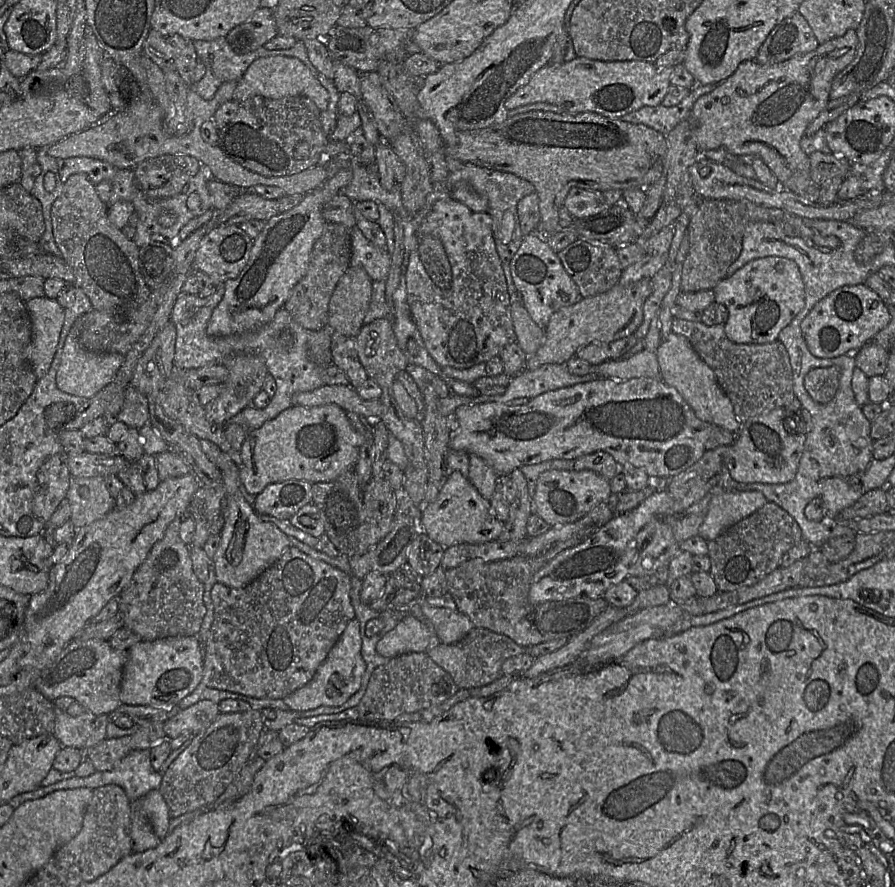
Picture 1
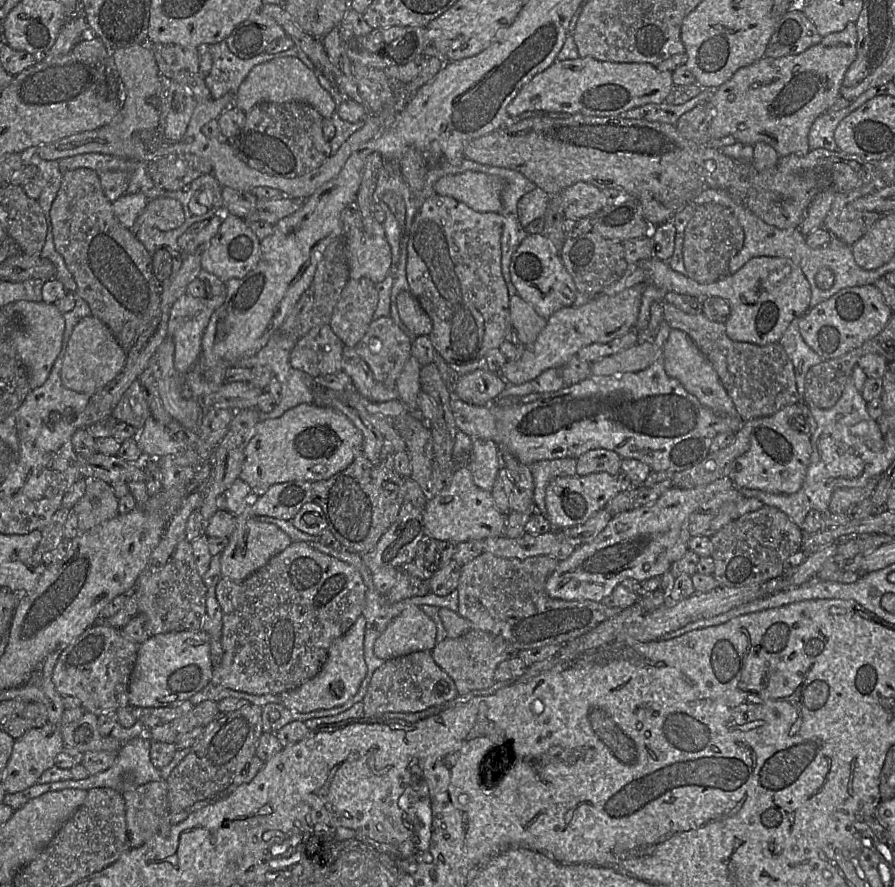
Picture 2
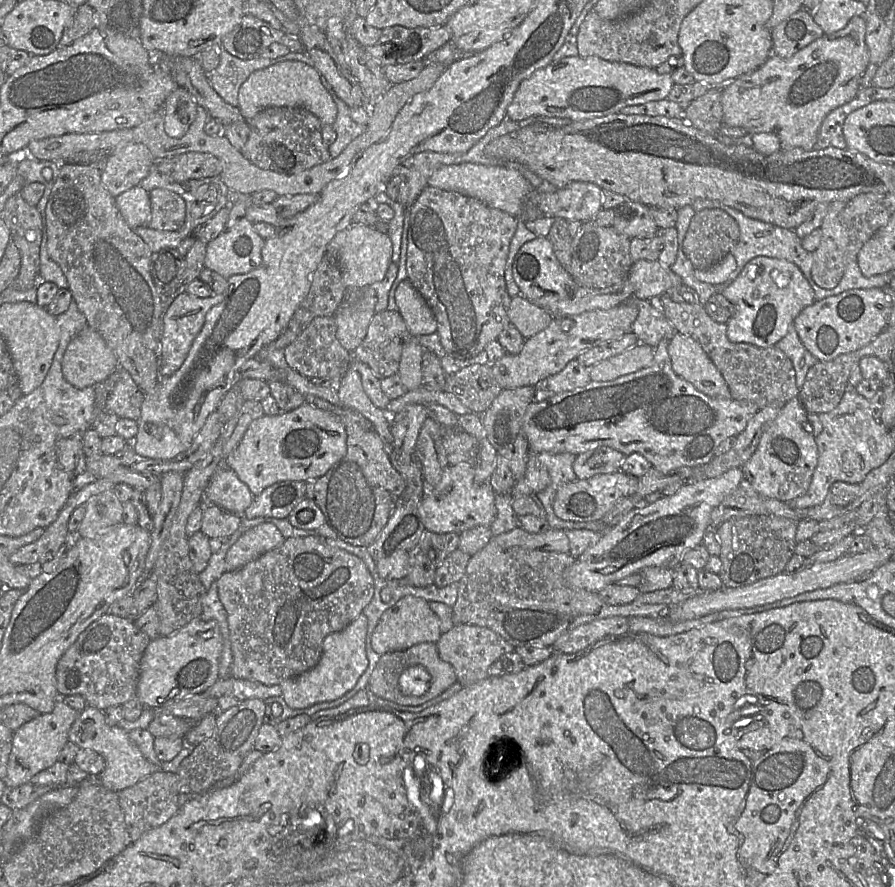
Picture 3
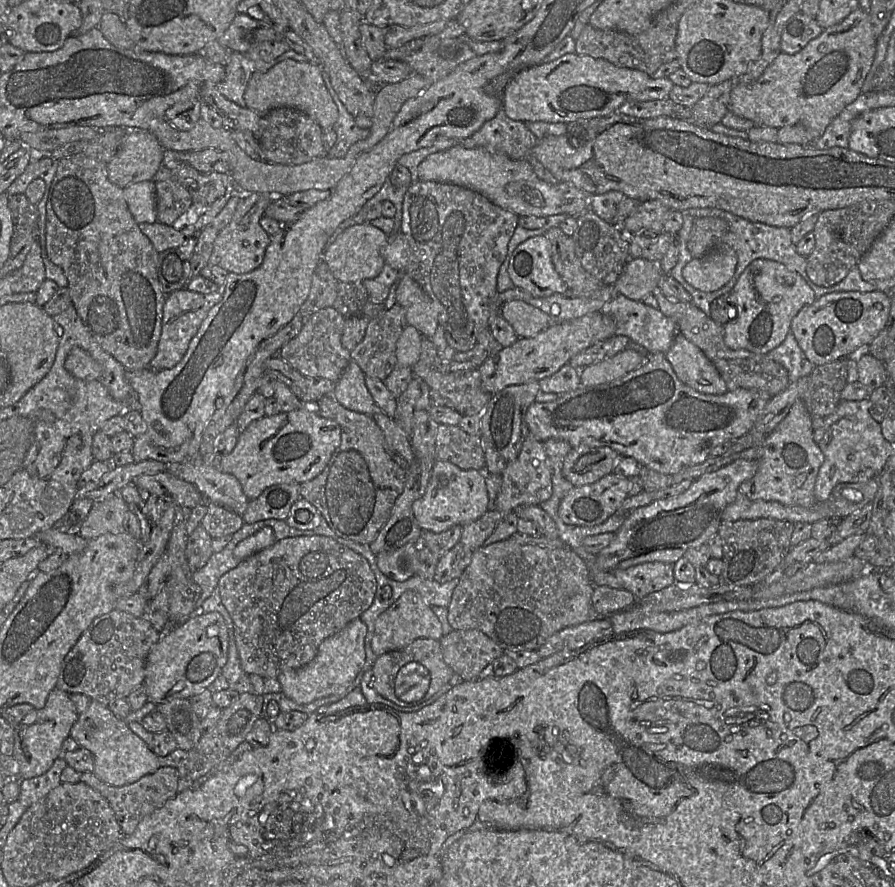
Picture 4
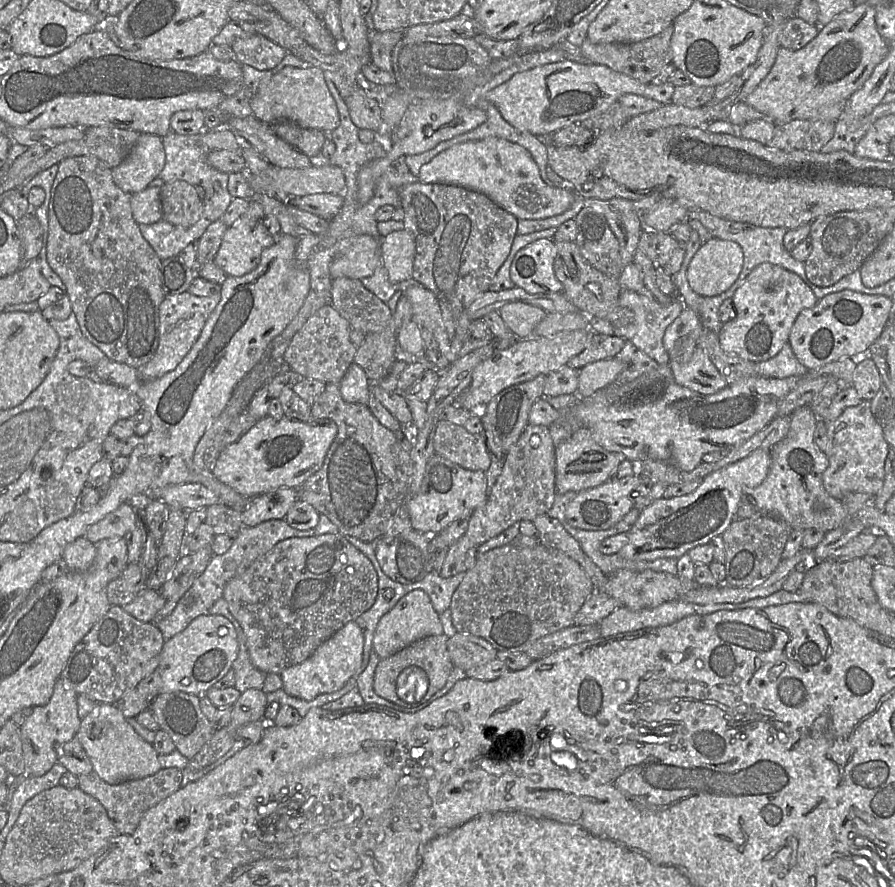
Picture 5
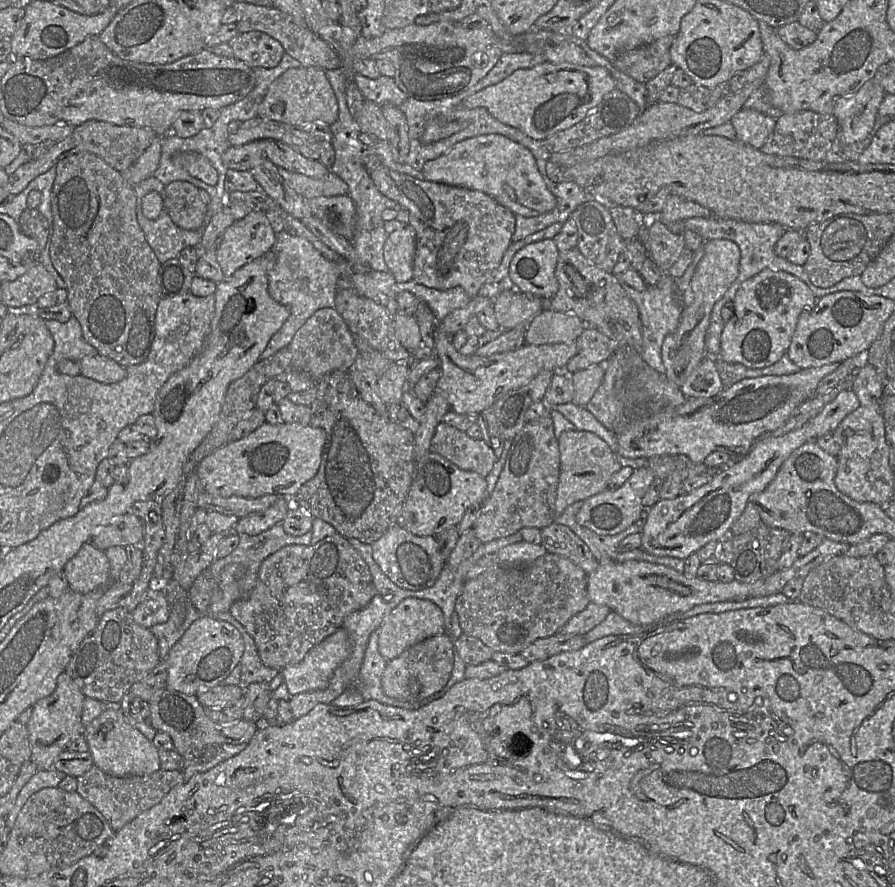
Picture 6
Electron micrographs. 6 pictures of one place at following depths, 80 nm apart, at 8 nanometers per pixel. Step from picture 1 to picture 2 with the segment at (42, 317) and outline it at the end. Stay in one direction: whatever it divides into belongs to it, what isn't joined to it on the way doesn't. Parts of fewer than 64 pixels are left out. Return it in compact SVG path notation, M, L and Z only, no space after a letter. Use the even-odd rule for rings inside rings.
M16 301L3 306L6 315L17 315L21 328L16 333L16 350L28 372L31 389L41 386L48 378L52 366L61 350L65 321L54 303L44 301Z

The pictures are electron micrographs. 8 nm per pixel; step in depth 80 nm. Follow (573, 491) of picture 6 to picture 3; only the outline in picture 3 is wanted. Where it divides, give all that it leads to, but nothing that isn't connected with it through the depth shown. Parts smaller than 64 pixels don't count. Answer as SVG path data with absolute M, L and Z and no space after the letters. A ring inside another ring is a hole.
M600 447L576 455L573 470L577 480L587 480L600 474L611 474L620 471L625 456L609 447Z

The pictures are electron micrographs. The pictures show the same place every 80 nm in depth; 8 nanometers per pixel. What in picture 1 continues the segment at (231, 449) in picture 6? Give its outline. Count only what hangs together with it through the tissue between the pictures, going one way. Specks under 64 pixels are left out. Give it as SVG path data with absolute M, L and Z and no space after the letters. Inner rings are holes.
M338 405L292 406L259 428L249 431L240 450L240 481L252 496L261 493L269 484L287 480L304 480L311 484L331 482L346 471L354 469L360 447L364 442L365 438L351 424L346 411Z

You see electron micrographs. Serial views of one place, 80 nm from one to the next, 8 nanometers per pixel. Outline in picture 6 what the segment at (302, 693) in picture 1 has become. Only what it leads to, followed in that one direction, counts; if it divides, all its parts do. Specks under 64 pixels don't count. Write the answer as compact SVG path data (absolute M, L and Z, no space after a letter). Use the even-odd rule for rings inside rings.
M340 628L312 648L301 662L283 668L280 673L291 695L322 690L327 688L335 670L350 654L349 634Z

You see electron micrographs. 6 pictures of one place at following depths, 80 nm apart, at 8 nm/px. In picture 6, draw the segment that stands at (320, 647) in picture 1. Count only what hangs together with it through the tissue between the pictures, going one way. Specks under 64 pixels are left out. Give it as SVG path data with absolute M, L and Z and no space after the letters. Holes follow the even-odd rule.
M334 534L314 545L287 545L268 556L260 565L250 594L230 606L231 615L253 638L262 663L276 670L301 662L307 653L342 628L345 618L366 607L376 594L367 563L341 534Z

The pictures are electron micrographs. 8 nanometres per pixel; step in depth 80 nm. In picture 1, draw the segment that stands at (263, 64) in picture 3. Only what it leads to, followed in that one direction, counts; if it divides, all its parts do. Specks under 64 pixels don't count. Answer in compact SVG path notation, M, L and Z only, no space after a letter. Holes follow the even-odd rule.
M219 37L212 41L195 40L193 41L193 45L197 54L197 63L198 61L203 63L206 72L203 78L197 83L193 83L190 89L205 100L212 99L218 88L224 82L239 81L248 69L248 67L252 64L252 62L261 57L287 56L298 58L309 68L311 73L315 77L317 77L318 71L316 70L315 66L310 62L306 47L302 41L297 41L296 44L289 49L266 50L265 47L260 47L257 50L247 54L237 54L228 43L226 37Z

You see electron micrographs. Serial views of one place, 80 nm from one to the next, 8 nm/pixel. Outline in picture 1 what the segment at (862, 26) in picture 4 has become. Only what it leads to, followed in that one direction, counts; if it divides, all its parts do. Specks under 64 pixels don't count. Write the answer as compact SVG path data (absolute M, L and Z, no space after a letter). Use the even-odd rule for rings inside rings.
M850 29L843 36L820 44L814 51L780 63L762 65L756 60L740 63L730 77L693 105L688 120L694 125L698 148L700 151L724 148L737 156L758 156L785 190L803 196L803 190L810 184L810 161L800 146L801 139L810 122L829 103L832 81L854 59L857 46L857 32Z

